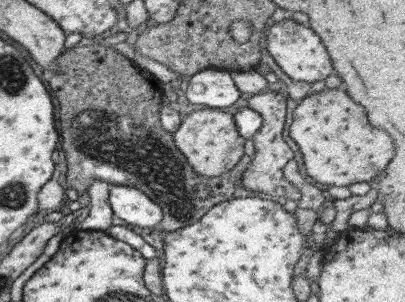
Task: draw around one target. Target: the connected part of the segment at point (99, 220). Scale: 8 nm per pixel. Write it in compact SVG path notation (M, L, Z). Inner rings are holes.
M95 180L86 188L89 197L89 212L80 221L76 228L85 231L104 231L111 226L111 207L108 203L108 188L110 184L105 181Z

